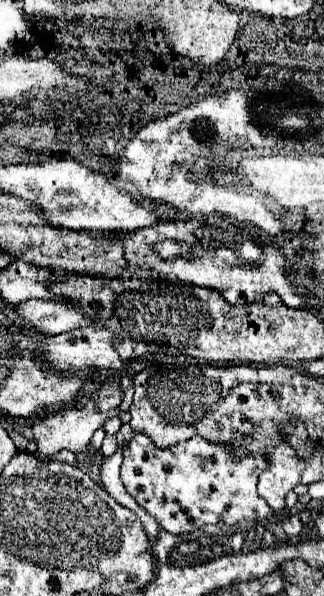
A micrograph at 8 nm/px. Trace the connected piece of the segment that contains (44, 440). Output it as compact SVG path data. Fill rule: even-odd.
M88 401L82 409L66 409L64 417L62 411L48 415L42 423L36 423L34 439L38 443L38 451L42 455L52 455L62 449L72 453L88 451L90 437L96 429L100 429L107 419L118 417L120 409L116 408L103 416L96 411L96 403Z

